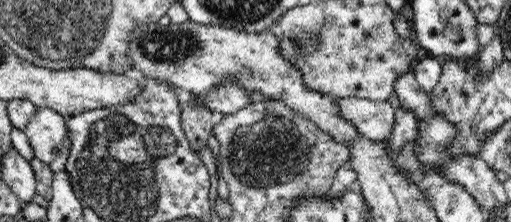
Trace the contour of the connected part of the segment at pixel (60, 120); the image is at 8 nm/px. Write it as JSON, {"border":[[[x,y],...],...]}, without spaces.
{"border":[[[40,108],[30,119],[25,134],[33,149],[33,153],[40,161],[52,163],[67,136],[67,125],[64,116],[49,108]]]}

